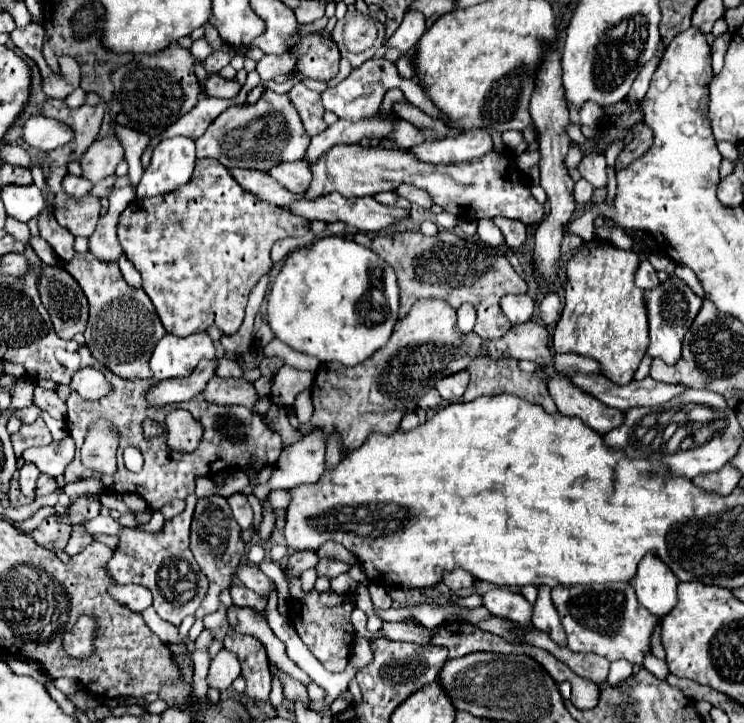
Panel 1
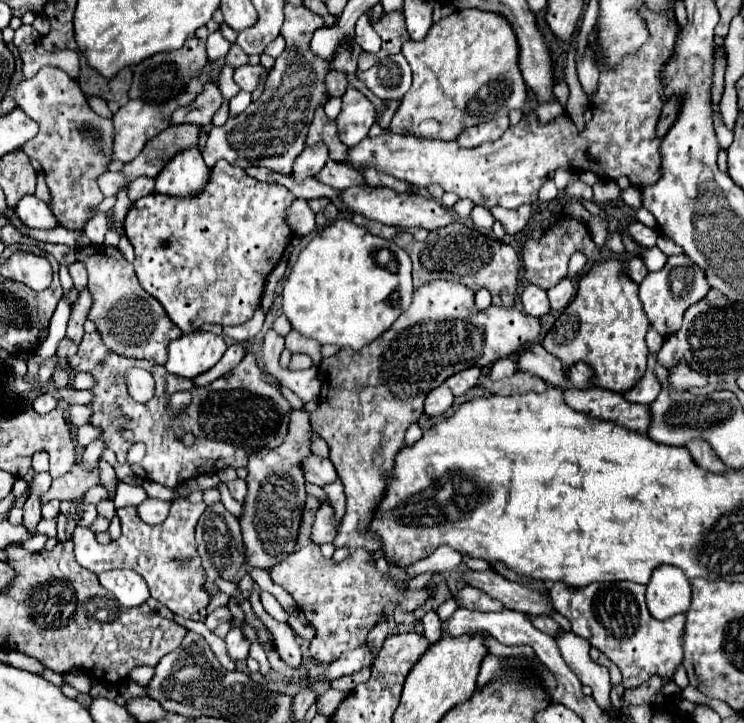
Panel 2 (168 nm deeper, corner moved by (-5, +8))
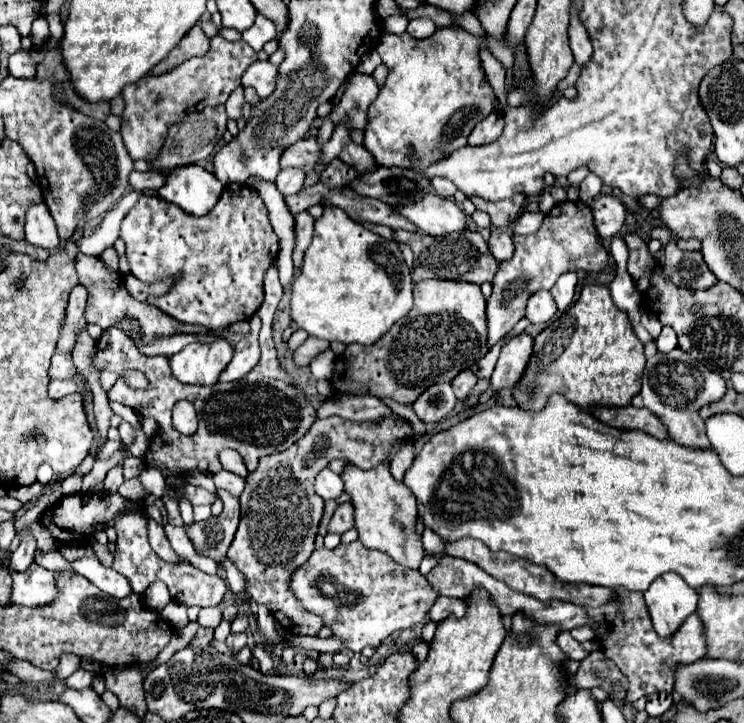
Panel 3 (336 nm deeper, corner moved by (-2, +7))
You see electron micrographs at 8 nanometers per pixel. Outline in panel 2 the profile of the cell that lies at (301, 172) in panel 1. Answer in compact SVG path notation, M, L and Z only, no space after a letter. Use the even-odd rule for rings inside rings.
M328 161L324 165L324 169L316 175L316 179L334 189L340 189L340 191L344 191L346 187L370 185L360 171L354 171L354 167L350 167L346 163L334 163L334 161Z

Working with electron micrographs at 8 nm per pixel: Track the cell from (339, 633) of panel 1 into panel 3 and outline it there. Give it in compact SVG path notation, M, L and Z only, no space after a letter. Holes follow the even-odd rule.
M359 540L349 546L339 544L335 550L313 550L309 560L291 574L287 584L295 598L309 612L321 616L325 628L331 628L333 638L343 640L345 650L353 654L361 652L365 646L379 648L393 632L425 620L439 596L419 570L395 564L385 552L363 548Z

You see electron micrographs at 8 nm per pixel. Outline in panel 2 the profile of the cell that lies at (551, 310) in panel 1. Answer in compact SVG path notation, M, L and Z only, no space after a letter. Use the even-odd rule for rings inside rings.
M564 277L558 285L548 289L548 297L550 297L550 303L552 303L554 311L564 309L572 301L572 297L574 297L574 283L572 283L572 279Z

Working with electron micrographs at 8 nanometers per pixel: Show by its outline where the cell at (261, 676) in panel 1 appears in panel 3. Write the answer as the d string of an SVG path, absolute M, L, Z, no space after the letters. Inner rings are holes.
M255 646L255 650L253 650L253 656L259 660L259 664L261 664L261 672L269 672L271 670L271 666L273 666L273 660L271 660L271 652L267 650L267 648L263 648L263 646Z

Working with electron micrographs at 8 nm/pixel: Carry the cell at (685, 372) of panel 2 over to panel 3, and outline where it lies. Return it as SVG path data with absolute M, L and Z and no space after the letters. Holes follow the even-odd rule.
M675 348L669 354L659 354L647 360L645 376L643 376L643 388L641 396L645 406L659 416L663 426L669 432L669 440L675 444L683 444L687 448L701 448L711 450L711 444L705 436L703 420L699 416L699 408L703 404L715 402L725 394L725 380L721 374L711 372L709 368L703 368L703 364L695 362L687 352Z

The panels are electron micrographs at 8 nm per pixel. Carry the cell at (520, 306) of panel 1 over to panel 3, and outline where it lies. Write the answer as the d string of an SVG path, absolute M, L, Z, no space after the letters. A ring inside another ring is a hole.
M537 290L527 302L525 318L533 324L545 324L553 318L555 312L557 312L557 306L555 306L551 294L547 290Z

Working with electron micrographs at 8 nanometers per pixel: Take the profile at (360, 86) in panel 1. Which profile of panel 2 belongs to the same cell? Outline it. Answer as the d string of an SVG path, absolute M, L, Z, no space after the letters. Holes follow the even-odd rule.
M348 87L342 97L342 111L336 117L338 137L346 147L358 145L366 135L372 123L376 121L374 105L354 87Z

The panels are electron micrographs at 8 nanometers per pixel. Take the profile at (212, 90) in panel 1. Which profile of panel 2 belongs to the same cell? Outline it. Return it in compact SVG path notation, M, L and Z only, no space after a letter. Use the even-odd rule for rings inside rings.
M244 65L234 71L234 81L240 85L240 89L252 93L258 87L262 75L264 75L262 65Z

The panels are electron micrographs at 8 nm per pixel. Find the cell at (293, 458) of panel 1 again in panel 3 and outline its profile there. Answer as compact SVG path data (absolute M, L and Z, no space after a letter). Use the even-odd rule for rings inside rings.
M323 468L315 478L315 492L323 500L335 500L343 492L343 480L339 474L333 474L329 468Z

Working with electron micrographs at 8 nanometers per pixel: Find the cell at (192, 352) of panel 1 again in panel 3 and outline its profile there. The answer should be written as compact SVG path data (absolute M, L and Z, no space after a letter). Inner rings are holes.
M223 338L211 344L193 342L169 358L171 372L183 384L211 386L217 382L225 364L229 364L231 352L231 344Z

